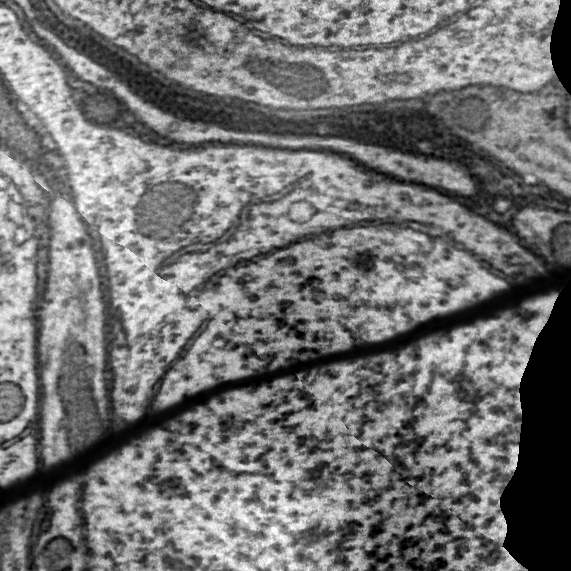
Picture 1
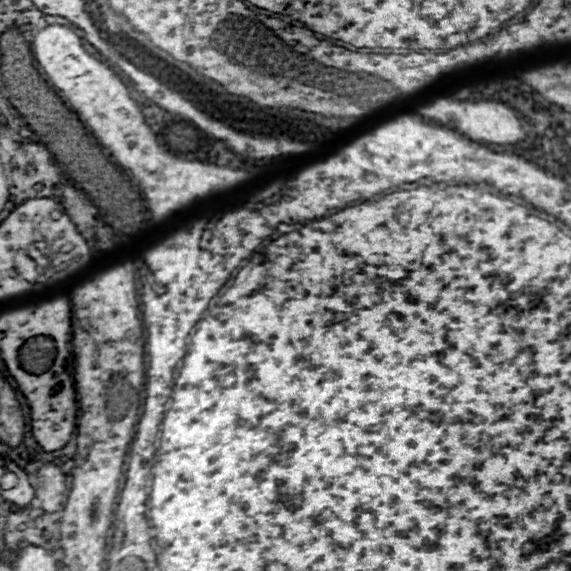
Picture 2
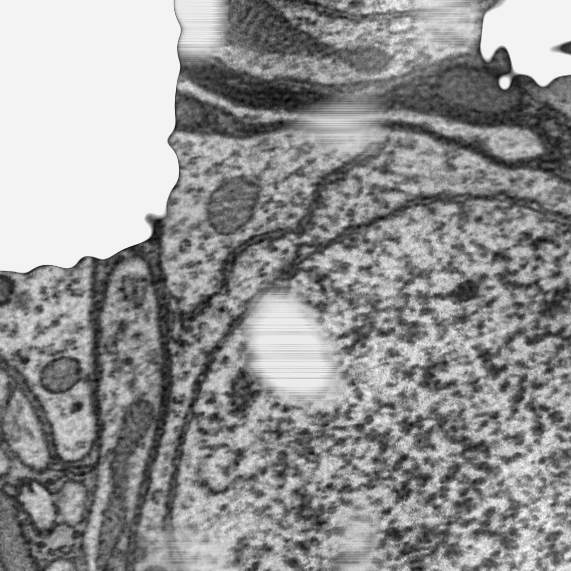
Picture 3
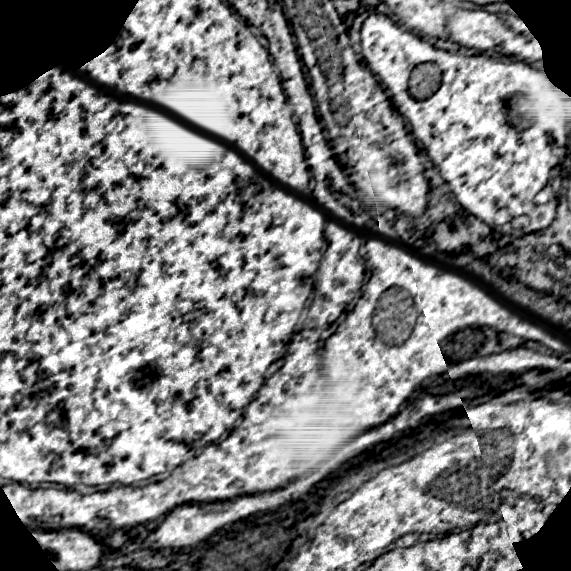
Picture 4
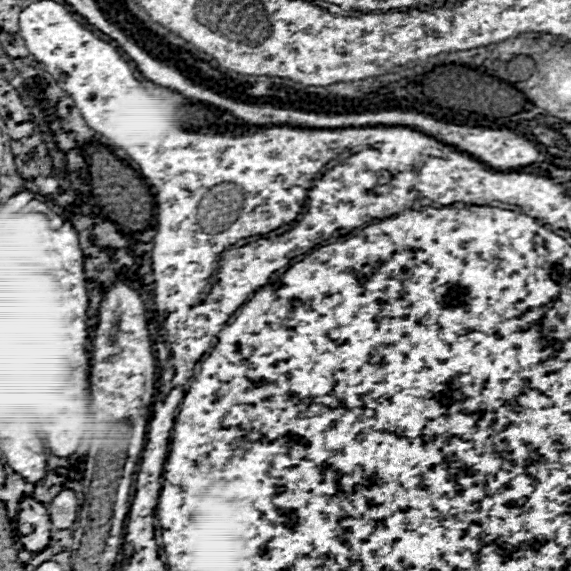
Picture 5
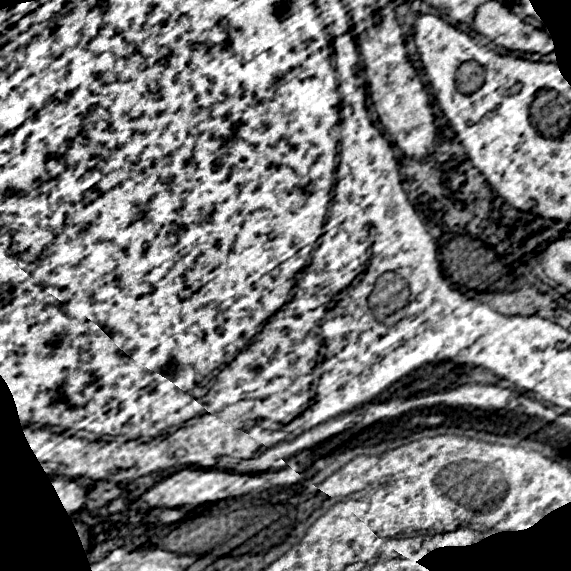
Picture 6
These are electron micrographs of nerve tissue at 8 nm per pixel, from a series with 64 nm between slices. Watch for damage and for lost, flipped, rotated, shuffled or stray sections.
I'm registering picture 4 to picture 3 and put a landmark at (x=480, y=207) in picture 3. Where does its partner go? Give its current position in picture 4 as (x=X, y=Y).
(x=180, y=454)

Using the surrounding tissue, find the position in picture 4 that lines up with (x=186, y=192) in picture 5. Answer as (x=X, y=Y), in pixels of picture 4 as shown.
(x=423, y=280)

